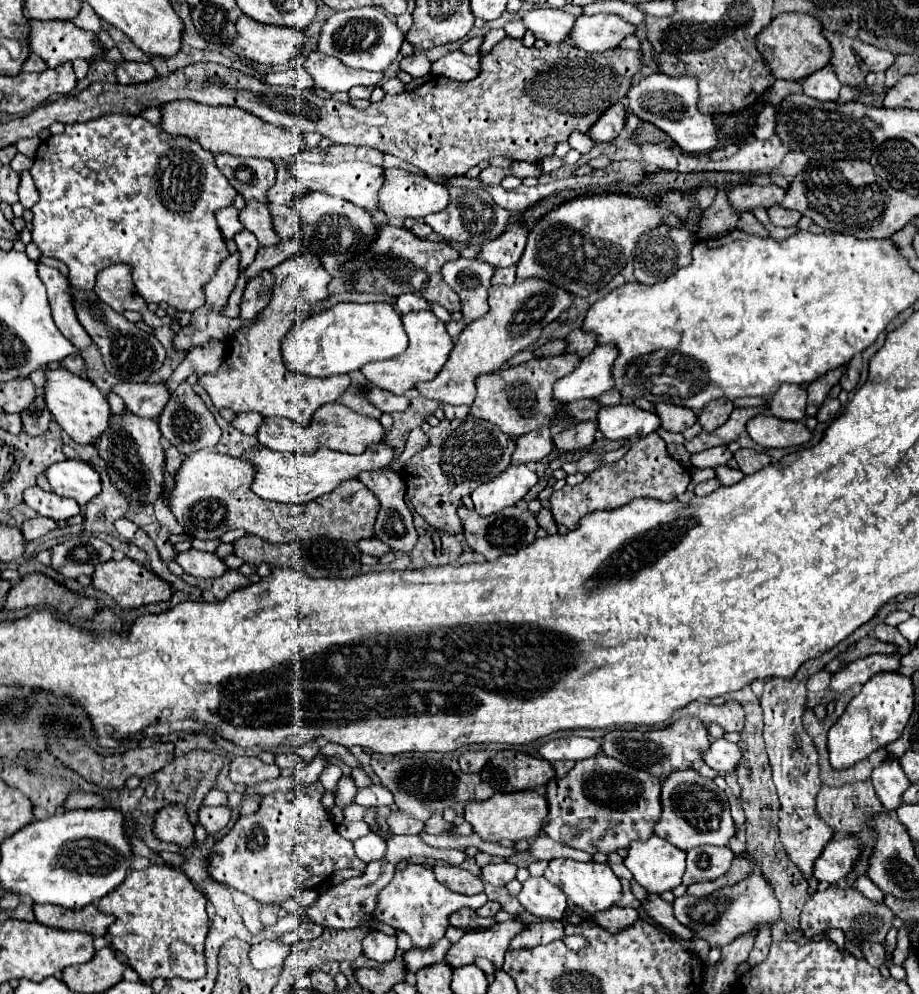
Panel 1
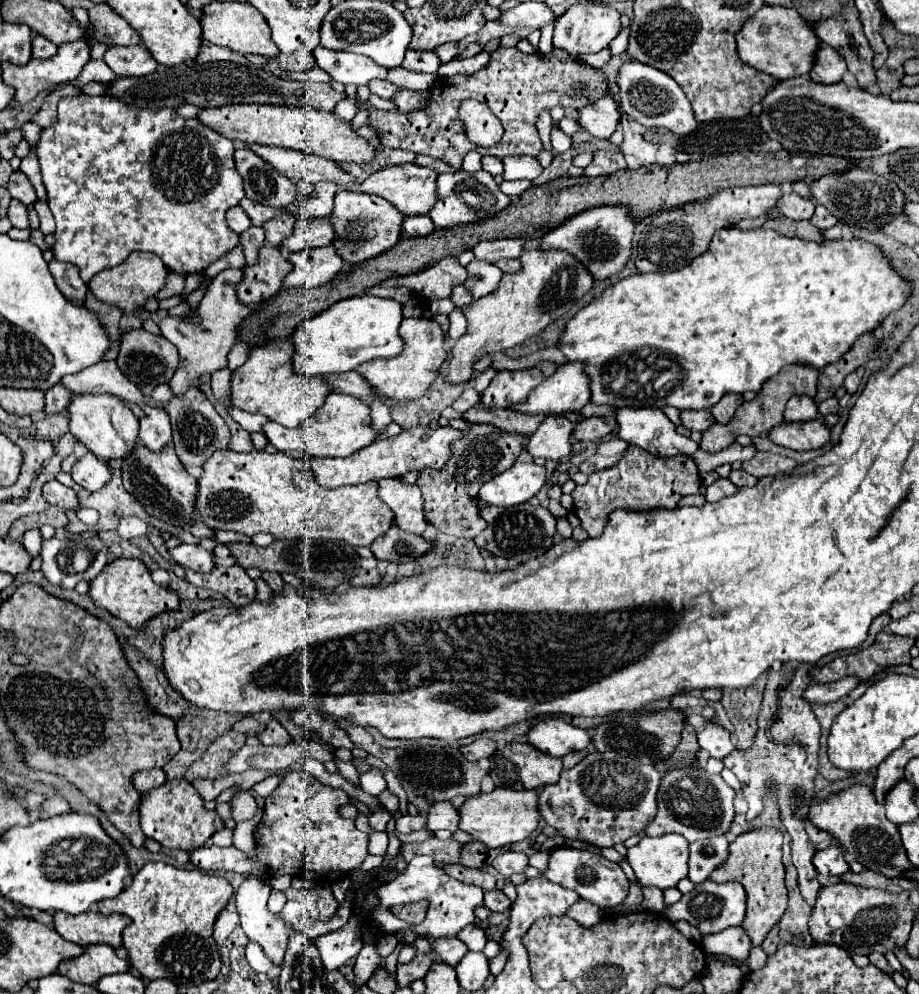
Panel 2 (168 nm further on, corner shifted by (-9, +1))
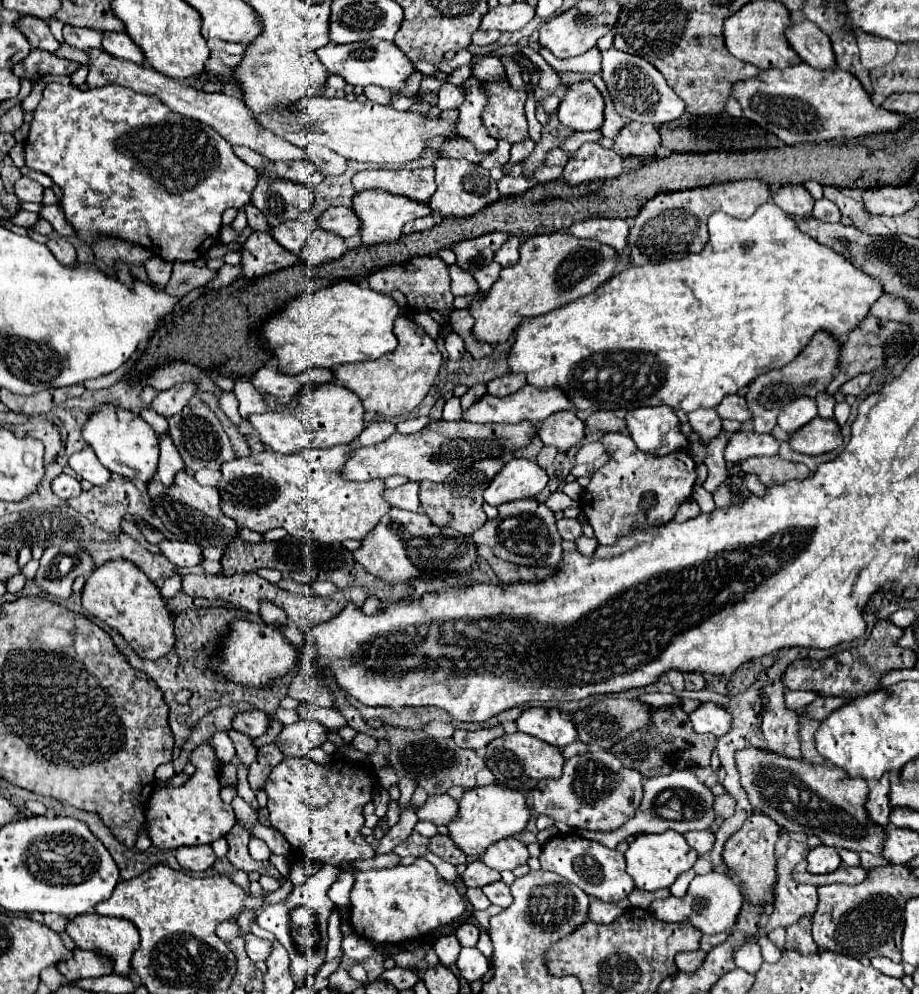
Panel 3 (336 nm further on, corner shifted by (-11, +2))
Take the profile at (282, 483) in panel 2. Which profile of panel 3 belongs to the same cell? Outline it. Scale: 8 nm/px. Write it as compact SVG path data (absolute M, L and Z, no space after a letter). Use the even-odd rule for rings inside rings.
M351 444L309 448L295 454L279 454L265 448L261 454L225 462L221 466L223 480L219 484L223 514L233 518L241 528L255 532L285 528L291 536L325 544L347 538L361 540L375 528L379 518L387 514L391 506L387 506L387 500L383 498L383 480L353 482L339 476L351 454Z

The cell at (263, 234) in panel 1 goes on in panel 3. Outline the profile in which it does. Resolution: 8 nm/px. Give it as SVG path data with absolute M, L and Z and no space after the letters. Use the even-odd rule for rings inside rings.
M299 218L299 220L291 220L275 226L271 234L283 248L287 248L297 256L303 256L303 246L307 244L307 238L311 236L313 230L315 226L311 222L305 222L303 218Z

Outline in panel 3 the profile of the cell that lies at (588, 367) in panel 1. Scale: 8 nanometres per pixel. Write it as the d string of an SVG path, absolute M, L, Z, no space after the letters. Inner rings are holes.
M523 386L521 390L517 390L515 394L511 396L505 396L505 398L495 398L491 394L485 394L481 396L477 402L473 402L467 410L463 410L461 418L465 422L479 422L479 424L485 424L485 422L507 422L507 424L515 424L515 422L521 422L521 420L531 420L535 424L543 422L547 416L559 412L559 410L571 410L571 402L569 398L557 390L557 388L547 388L547 390L539 390L535 386Z

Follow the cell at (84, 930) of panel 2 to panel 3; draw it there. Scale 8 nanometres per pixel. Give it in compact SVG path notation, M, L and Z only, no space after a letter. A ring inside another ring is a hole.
M83 914L75 920L69 922L67 934L73 938L77 948L87 948L95 950L97 954L109 958L113 962L113 974L119 976L129 976L131 972L131 956L139 948L139 932L135 930L135 924L129 920L121 918L109 918L109 916L99 916L99 914Z

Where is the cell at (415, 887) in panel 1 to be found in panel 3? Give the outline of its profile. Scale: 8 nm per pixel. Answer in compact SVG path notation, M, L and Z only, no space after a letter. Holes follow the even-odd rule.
M417 858L409 866L395 868L373 868L355 870L351 888L351 908L349 922L355 934L363 936L375 944L401 944L415 938L415 928L419 934L427 934L437 926L445 926L465 912L465 900L459 896L457 888L443 882L431 862Z

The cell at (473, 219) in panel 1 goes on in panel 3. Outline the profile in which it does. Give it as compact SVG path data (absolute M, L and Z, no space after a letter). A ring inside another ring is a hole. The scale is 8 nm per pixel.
M439 158L435 162L435 170L437 190L431 196L429 206L433 212L439 212L441 216L471 216L481 208L489 206L491 202L499 200L497 182L489 176L489 170L485 170L479 164L473 164L465 158Z

